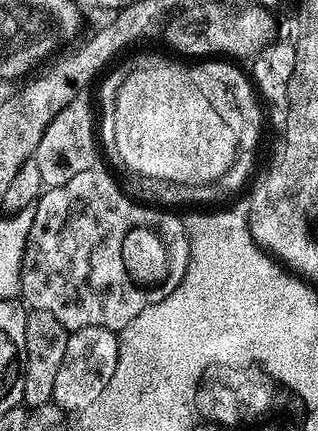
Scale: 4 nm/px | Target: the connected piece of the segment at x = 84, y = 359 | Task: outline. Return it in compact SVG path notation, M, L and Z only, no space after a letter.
M91 327L81 331L73 331L66 341L66 355L62 357L62 365L58 369L54 381L52 402L65 413L85 411L98 397L106 385L110 385L110 377L114 377L114 365L118 365L119 338L111 331L103 331L101 327Z

